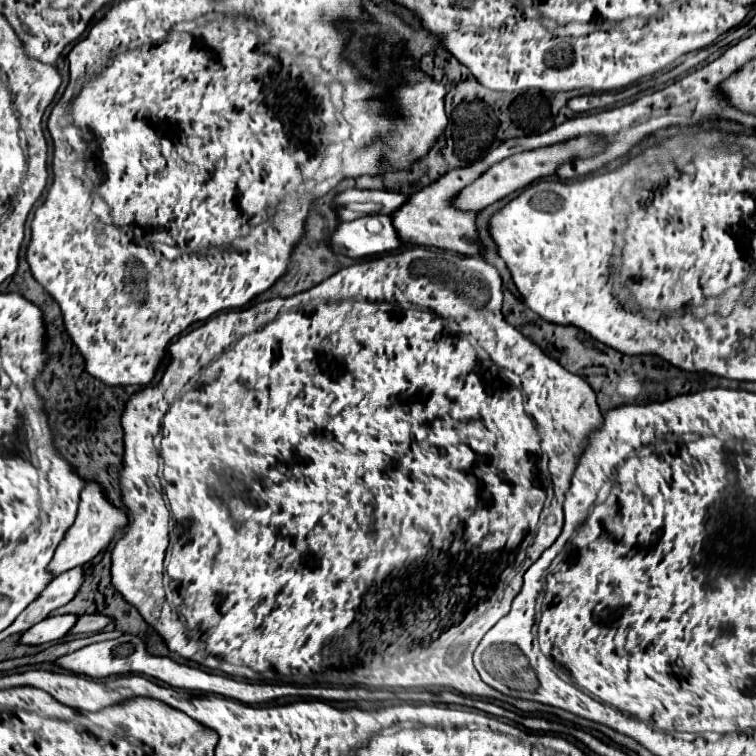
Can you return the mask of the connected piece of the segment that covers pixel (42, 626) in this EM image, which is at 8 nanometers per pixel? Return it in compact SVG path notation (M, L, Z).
M63 614L63 616L49 616L43 622L39 622L35 628L27 630L21 636L23 644L45 644L45 642L55 642L61 640L63 636L69 634L69 630L77 624L79 616L75 614Z

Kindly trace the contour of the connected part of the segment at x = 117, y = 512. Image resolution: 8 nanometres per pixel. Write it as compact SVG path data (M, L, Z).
M91 480L83 492L81 492L81 504L79 504L79 512L77 518L71 526L71 530L67 532L67 538L63 538L63 542L59 544L59 550L55 550L55 558L51 562L51 570L55 570L55 576L59 576L61 572L75 568L75 566L83 566L89 560L93 560L101 550L105 550L111 540L117 536L117 532L121 532L125 526L129 524L127 520L127 510L115 506L109 496L107 490L97 482Z

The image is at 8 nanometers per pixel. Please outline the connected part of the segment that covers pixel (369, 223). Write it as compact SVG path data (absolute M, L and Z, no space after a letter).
M363 216L353 222L341 222L331 238L331 246L337 254L351 258L377 256L383 252L399 250L405 242L399 238L391 216Z

